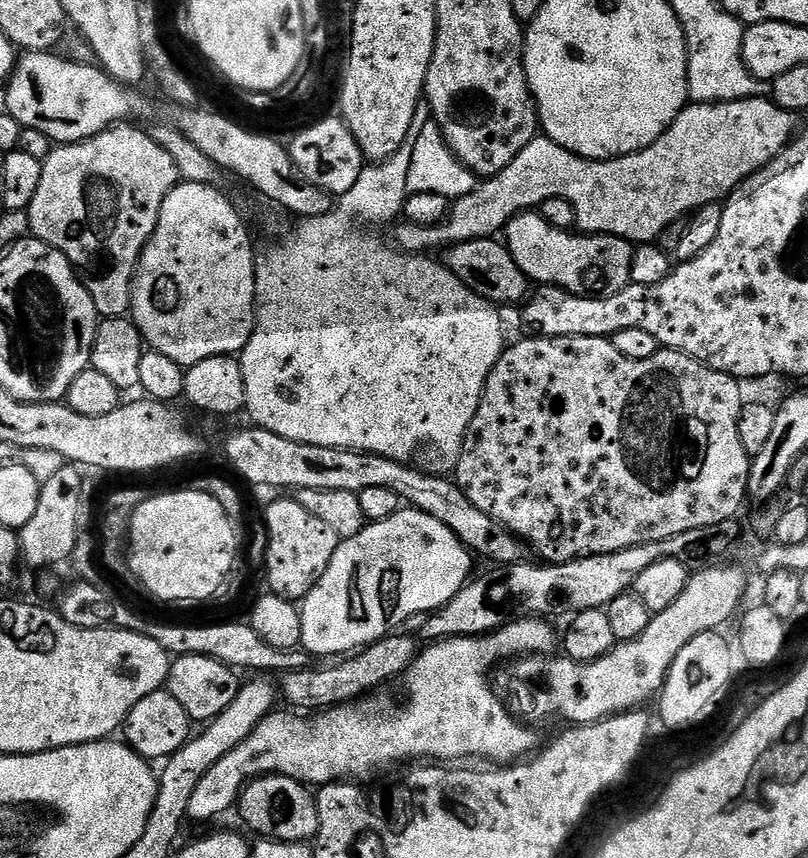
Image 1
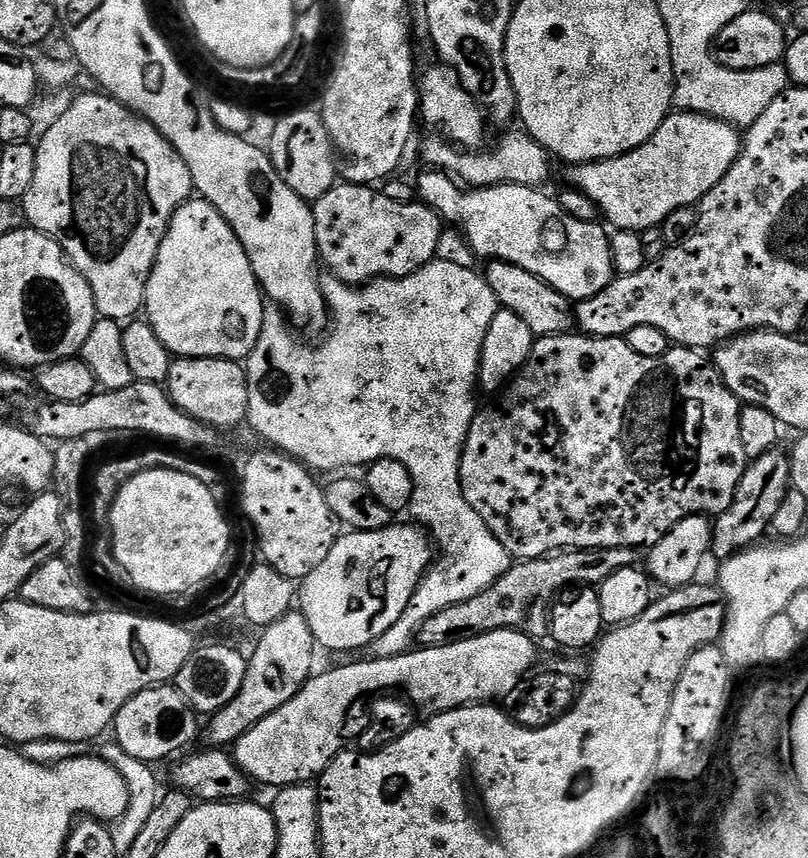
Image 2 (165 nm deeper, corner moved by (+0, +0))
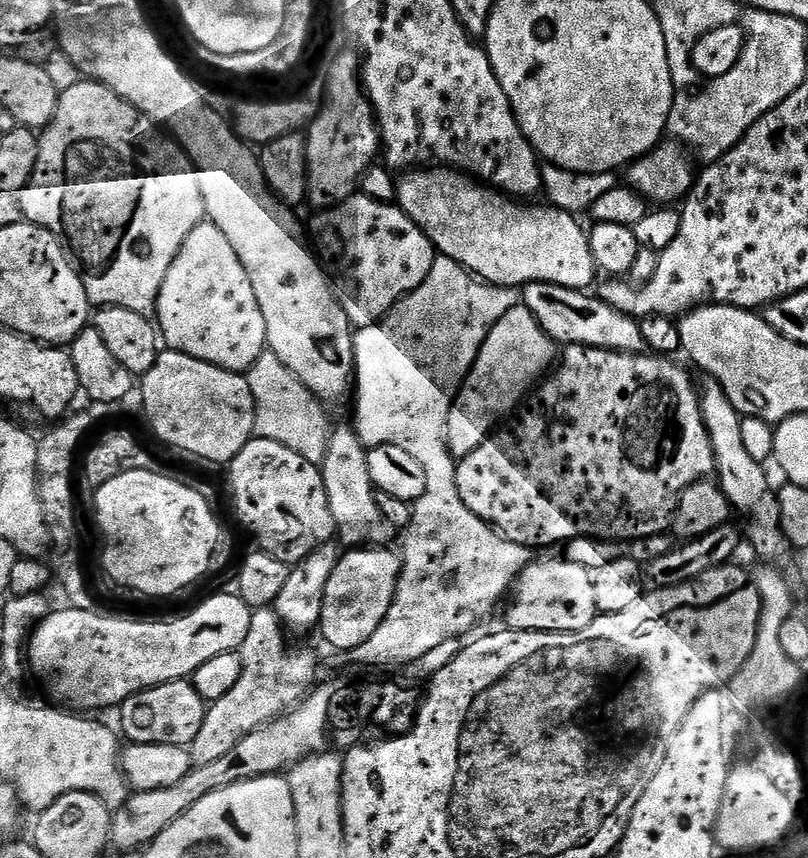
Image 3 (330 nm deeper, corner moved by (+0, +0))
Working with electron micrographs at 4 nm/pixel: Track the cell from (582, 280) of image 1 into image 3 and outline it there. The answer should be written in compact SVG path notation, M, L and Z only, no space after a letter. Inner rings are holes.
M420 166L405 171L396 182L395 203L428 235L439 255L450 257L486 284L497 284L499 288L520 288L534 282L550 282L588 290L592 283L597 283L598 269L594 254L590 254L588 232L571 212L563 212L544 202L521 202L448 166Z

